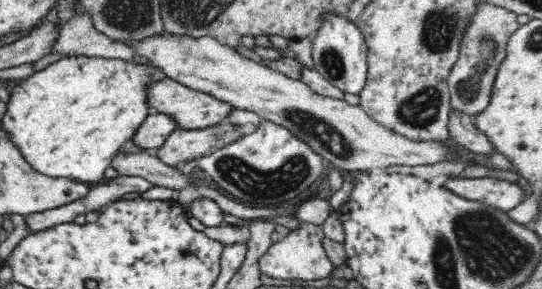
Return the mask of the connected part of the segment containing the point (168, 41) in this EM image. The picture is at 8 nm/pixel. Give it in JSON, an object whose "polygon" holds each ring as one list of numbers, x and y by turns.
{"polygon":[[162,34,143,39,141,42,129,45,142,57,146,57,154,67,162,69,167,77,187,85,192,89,209,93,229,103,232,107,245,109,257,113,262,121,268,120,272,123,285,127,297,139,304,141,318,155,324,156,328,166,333,166,345,175,360,171,368,171,376,167,390,167,390,165,432,165,438,161,453,161,452,154,447,141,420,142,407,139,404,135,396,133,377,121,374,121,362,106,350,105,346,100,334,99,320,95,312,91,301,79,292,79,279,71,274,71,268,66,260,65,254,60,240,54,236,49,220,43,210,36,192,38,190,36,177,36,176,34]]}

